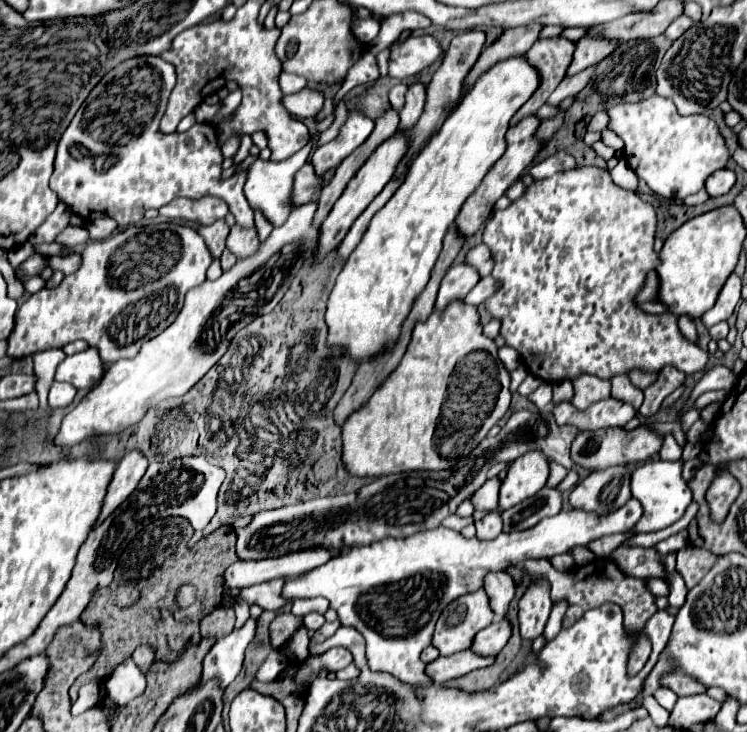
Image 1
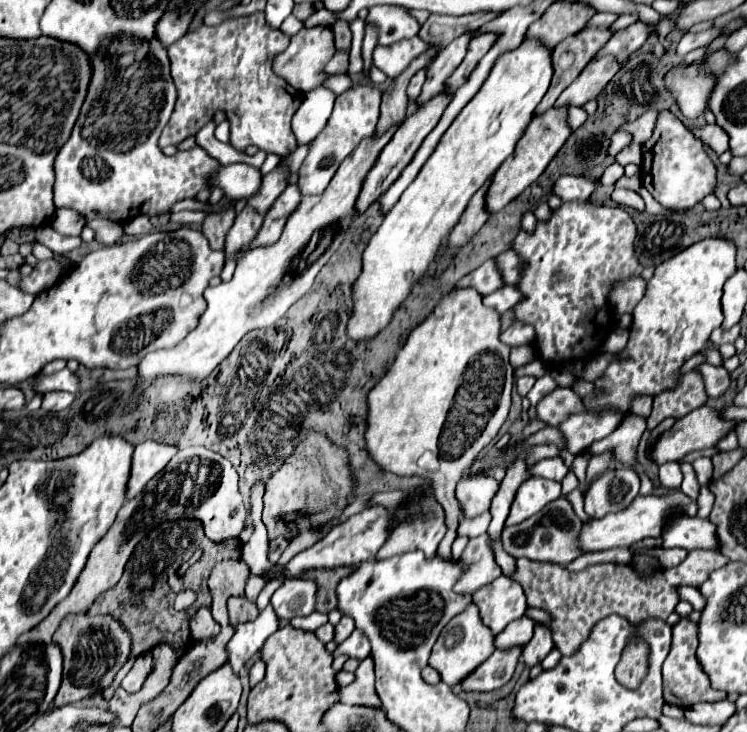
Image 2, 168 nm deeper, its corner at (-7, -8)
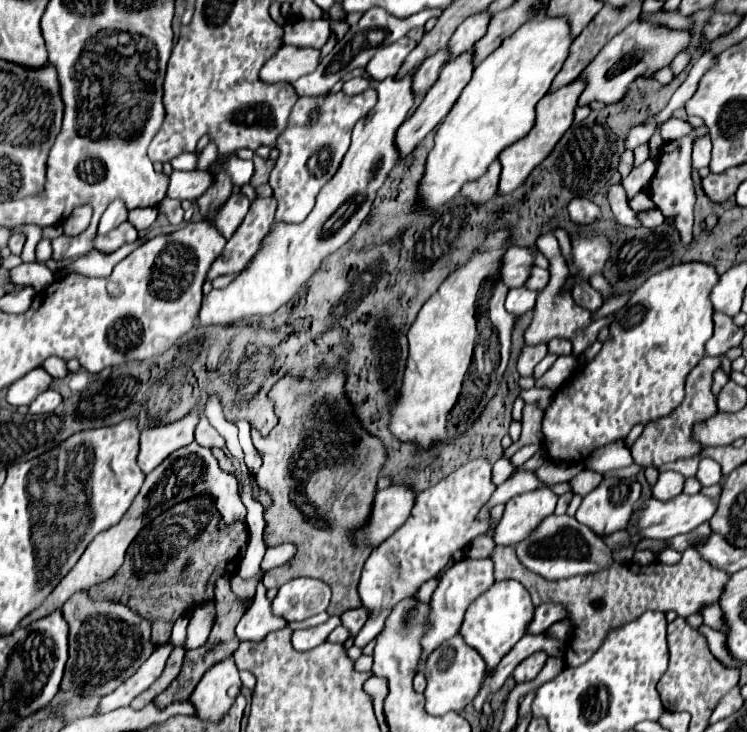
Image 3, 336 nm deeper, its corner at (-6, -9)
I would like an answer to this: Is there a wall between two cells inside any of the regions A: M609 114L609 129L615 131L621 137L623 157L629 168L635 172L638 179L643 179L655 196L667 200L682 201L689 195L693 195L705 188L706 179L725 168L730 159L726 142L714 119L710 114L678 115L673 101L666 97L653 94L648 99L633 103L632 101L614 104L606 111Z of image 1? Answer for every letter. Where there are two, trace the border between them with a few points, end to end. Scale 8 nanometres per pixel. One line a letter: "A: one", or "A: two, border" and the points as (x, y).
A: one

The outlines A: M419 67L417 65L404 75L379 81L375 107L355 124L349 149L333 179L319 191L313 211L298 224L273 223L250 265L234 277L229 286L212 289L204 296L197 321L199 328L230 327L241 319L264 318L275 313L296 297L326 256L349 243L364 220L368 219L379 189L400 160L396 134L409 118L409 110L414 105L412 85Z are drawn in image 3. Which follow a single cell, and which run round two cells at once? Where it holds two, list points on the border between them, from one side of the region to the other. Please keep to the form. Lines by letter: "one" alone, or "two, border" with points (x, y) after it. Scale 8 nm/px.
A: one

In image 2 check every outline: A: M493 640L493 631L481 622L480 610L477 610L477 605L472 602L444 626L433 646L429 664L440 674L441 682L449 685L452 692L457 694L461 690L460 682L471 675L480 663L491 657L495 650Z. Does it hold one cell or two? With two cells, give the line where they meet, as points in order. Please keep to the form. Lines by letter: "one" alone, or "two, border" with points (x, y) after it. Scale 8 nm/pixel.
A: one

